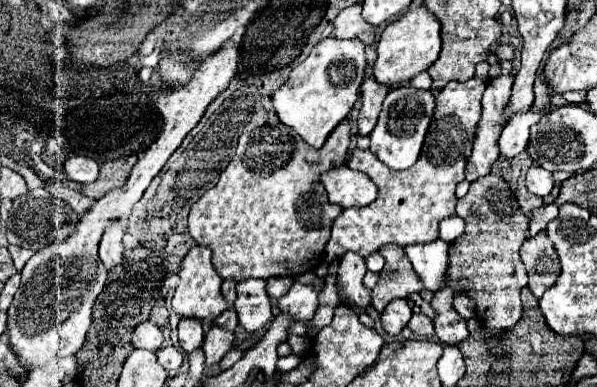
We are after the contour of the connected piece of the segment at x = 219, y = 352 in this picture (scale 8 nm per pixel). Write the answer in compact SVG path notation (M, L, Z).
M209 328L205 332L203 340L203 352L205 352L205 366L211 368L221 362L221 358L231 350L233 346L233 332L223 328Z

